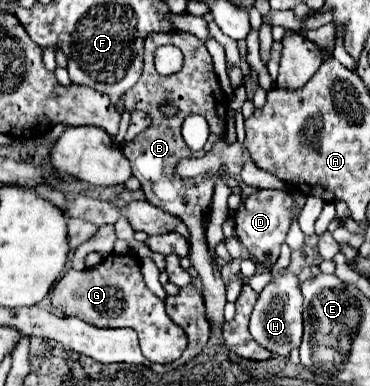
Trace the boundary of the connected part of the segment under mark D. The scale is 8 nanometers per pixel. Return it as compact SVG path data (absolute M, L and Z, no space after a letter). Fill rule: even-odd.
M258 190L242 202L240 210L236 210L236 216L234 216L236 234L240 242L250 250L254 260L270 262L270 264L274 256L278 260L280 244L286 240L286 232L290 228L292 206L294 206L292 196L286 190Z

